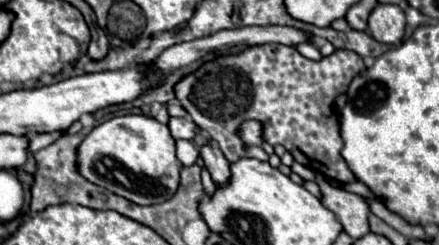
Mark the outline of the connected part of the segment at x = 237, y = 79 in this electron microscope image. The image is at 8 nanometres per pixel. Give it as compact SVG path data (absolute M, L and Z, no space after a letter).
M262 44L262 46L250 46L234 56L216 56L212 62L206 62L198 72L182 78L176 84L176 98L182 102L188 116L194 120L194 124L208 132L208 136L220 146L224 156L230 162L236 162L240 158L240 140L236 140L236 128L244 120L264 120L264 140L272 146L282 144L296 162L312 168L314 172L320 172L328 180L350 184L356 182L356 176L348 168L346 160L340 156L340 150L344 146L340 138L340 124L338 114L334 110L334 102L340 94L344 94L356 74L364 70L364 62L358 54L350 50L336 50L332 56L322 58L320 62L312 62L298 54L296 48L284 46L284 44Z

